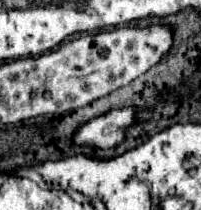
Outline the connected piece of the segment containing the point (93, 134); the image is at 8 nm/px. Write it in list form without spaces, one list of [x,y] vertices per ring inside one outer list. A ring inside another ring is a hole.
[[[133,109],[109,111],[107,115],[91,119],[87,125],[79,127],[79,131],[75,133],[75,143],[115,147],[123,141],[123,131],[133,123],[133,119],[135,119]]]

